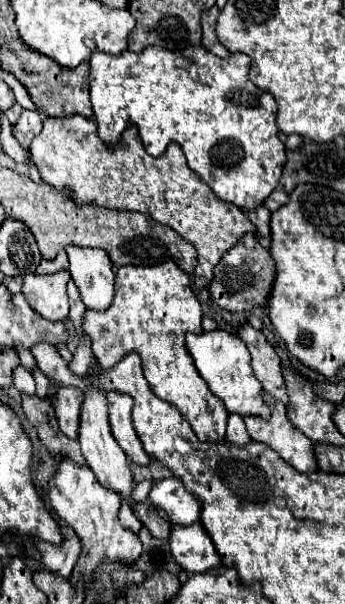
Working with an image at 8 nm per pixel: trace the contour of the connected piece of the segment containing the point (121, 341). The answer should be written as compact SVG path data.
M171 259L161 263L161 265L153 265L153 267L135 267L135 265L127 265L127 267L119 267L116 271L115 278L115 295L113 303L109 309L105 311L87 311L85 313L85 333L91 337L91 347L95 357L99 359L99 365L103 369L113 367L125 353L135 351L139 353L142 361L142 368L145 371L145 379L149 381L153 393L175 405L181 415L189 421L189 425L193 427L193 431L197 433L197 437L201 437L201 441L219 441L225 439L225 427L227 427L227 409L225 405L219 401L219 397L215 397L207 383L199 377L191 355L185 349L185 333L193 331L193 333L201 333L201 305L195 297L195 293L191 291L191 281L189 275L185 271L181 271Z

